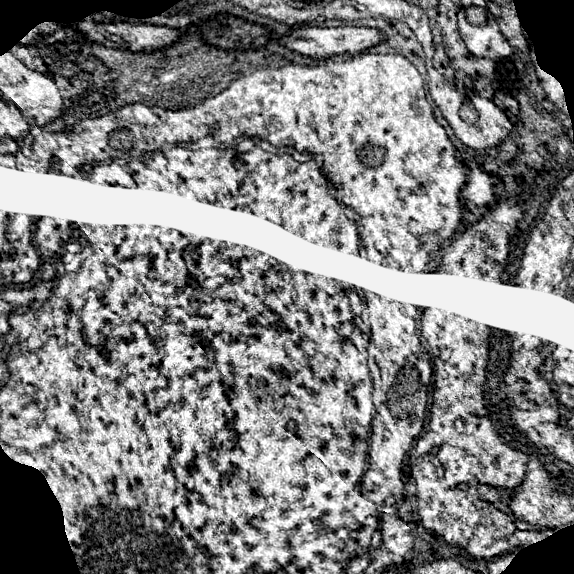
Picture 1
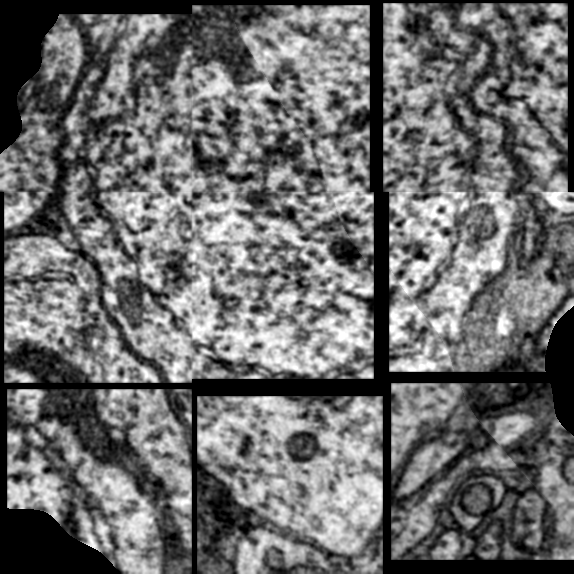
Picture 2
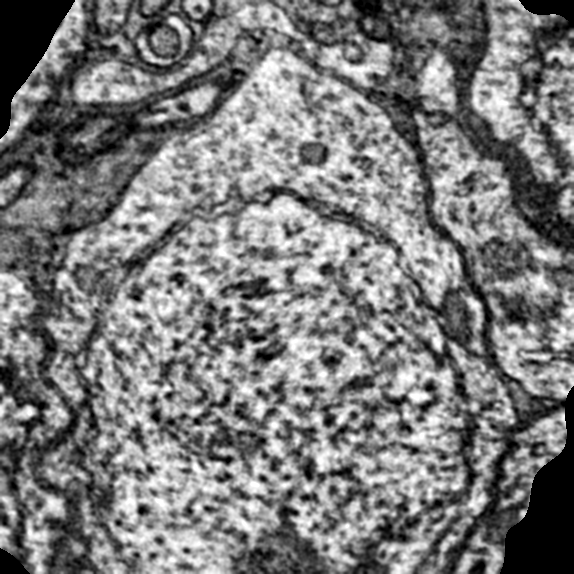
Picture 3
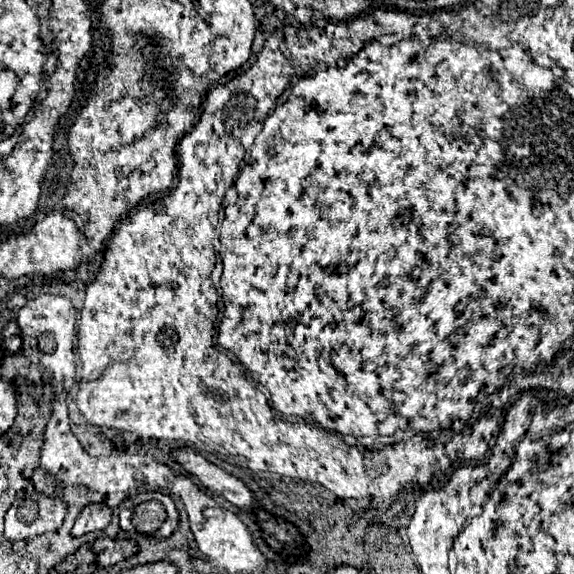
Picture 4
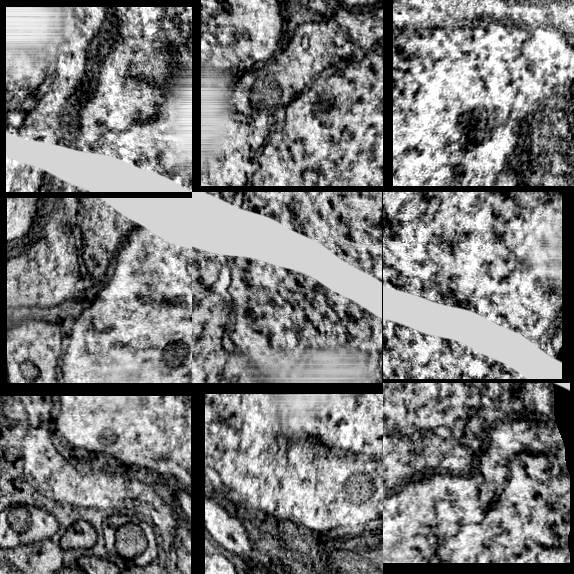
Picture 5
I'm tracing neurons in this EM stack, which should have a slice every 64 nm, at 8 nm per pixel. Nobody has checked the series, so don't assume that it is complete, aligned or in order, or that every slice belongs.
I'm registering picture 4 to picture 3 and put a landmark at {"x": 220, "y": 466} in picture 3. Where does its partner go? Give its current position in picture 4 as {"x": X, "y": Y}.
{"x": 482, "y": 250}

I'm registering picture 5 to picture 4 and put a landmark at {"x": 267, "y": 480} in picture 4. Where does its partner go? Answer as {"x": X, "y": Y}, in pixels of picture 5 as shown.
{"x": 250, "y": 517}

